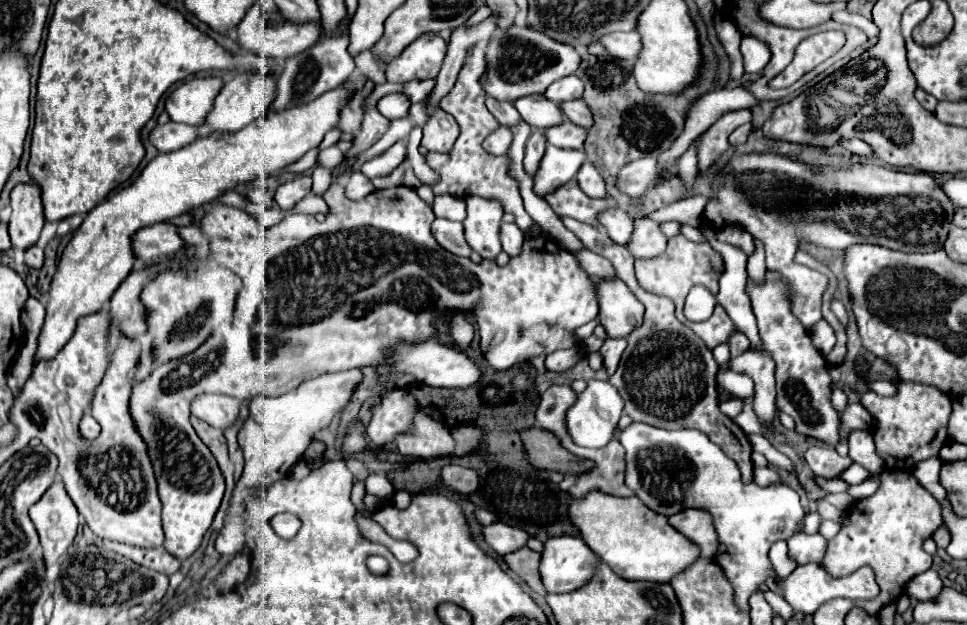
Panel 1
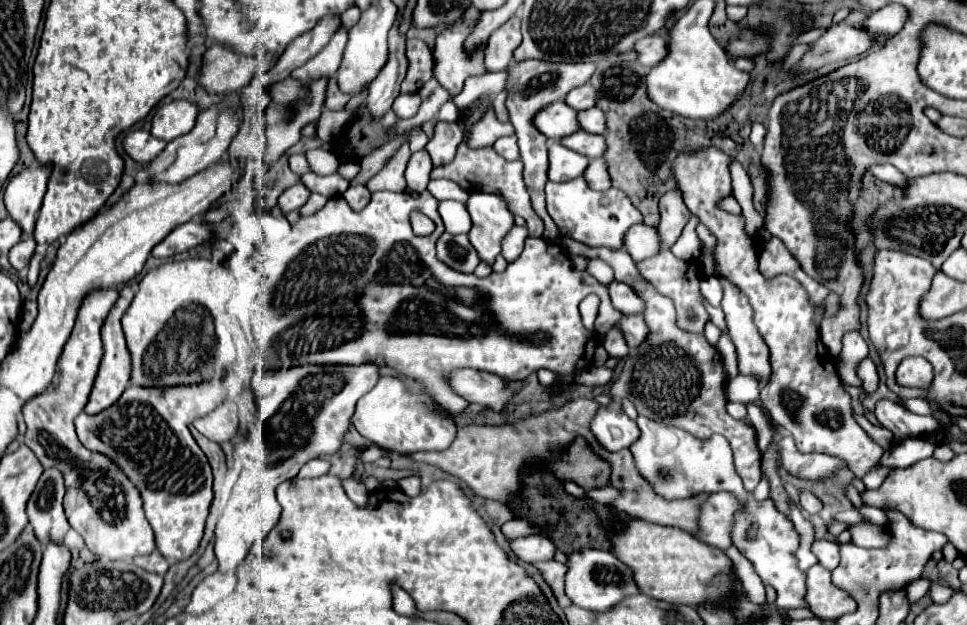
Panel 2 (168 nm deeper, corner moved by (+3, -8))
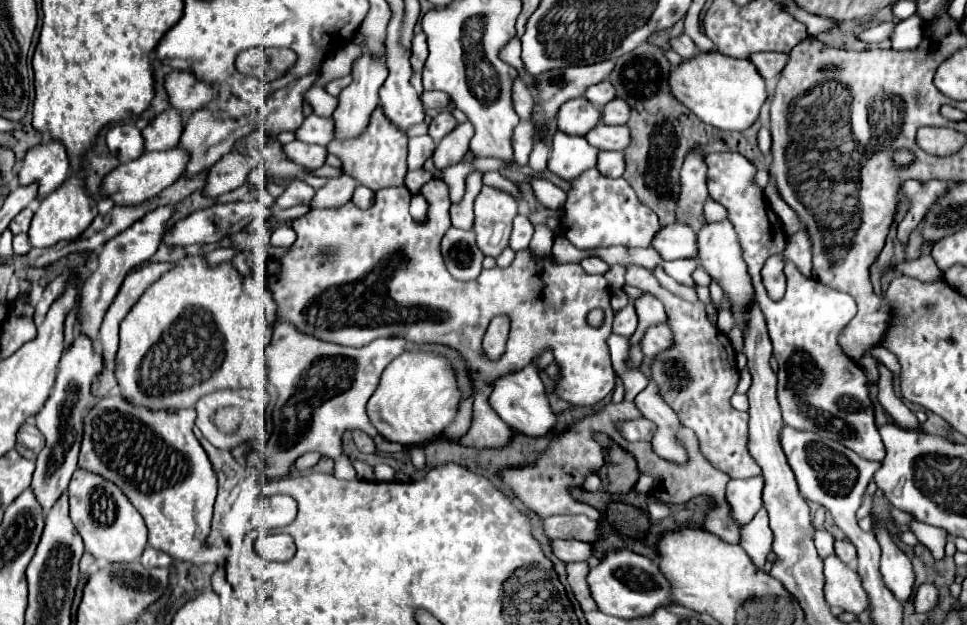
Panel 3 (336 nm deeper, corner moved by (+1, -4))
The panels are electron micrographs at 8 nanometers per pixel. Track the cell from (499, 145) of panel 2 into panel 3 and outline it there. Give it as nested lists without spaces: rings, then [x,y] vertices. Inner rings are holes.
[[[521,121],[513,133],[513,151],[517,165],[527,165],[529,155],[533,151],[533,143],[535,143],[533,121]]]

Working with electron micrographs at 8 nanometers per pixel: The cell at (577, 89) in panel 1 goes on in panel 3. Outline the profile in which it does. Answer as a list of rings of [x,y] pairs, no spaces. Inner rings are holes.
[[[605,79],[603,83],[597,83],[597,85],[591,85],[585,93],[587,99],[591,99],[591,103],[595,103],[595,107],[603,109],[609,101],[615,99],[615,87]]]

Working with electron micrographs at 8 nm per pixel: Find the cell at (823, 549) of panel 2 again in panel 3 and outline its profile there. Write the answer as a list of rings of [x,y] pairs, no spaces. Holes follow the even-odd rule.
[[[843,539],[843,541],[835,541],[835,555],[837,555],[839,559],[843,559],[843,563],[849,563],[849,565],[853,565],[855,559],[857,559],[855,545],[849,543],[847,539]]]

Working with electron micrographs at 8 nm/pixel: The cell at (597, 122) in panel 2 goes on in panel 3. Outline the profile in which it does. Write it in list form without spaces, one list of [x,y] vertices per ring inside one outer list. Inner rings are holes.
[[[613,99],[603,107],[603,123],[607,125],[625,125],[629,121],[631,107],[623,99]]]

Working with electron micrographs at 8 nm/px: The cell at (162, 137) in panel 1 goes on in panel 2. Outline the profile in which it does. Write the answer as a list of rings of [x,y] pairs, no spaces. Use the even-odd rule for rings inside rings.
[[[137,129],[123,139],[125,151],[139,163],[147,163],[147,161],[155,159],[165,149],[165,145],[167,145],[167,141],[155,139],[149,131],[143,131],[143,129]]]

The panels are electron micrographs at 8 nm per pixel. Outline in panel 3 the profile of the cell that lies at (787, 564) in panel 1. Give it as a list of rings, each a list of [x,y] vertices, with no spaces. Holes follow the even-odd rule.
[[[817,531],[815,533],[815,545],[817,545],[817,551],[823,559],[835,553],[833,543],[835,543],[835,537],[831,533],[827,533],[827,531]]]

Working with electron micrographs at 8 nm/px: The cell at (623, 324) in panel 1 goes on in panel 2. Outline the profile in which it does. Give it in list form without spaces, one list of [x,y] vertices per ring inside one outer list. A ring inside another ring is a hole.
[[[623,315],[615,323],[615,327],[623,333],[623,337],[631,349],[635,349],[641,343],[641,339],[645,339],[645,335],[649,333],[649,329],[645,327],[643,315]]]

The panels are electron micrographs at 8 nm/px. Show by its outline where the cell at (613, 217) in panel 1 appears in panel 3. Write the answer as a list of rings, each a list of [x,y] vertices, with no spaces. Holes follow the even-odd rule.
[[[685,223],[667,225],[655,235],[653,249],[663,259],[697,259],[697,237]]]

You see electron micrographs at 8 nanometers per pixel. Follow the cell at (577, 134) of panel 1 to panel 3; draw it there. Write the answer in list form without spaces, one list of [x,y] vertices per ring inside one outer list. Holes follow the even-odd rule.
[[[599,123],[599,127],[591,129],[585,139],[597,147],[597,149],[607,149],[607,151],[625,151],[631,143],[631,131],[627,125],[617,125],[609,127],[605,123]]]

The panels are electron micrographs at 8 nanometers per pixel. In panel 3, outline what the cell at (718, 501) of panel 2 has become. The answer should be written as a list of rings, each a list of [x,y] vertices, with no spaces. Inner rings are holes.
[[[763,477],[751,479],[731,479],[727,485],[727,501],[733,507],[735,519],[747,525],[755,513],[763,507]]]

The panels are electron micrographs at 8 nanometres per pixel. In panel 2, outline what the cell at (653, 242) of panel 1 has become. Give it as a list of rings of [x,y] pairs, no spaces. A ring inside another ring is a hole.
[[[675,189],[675,191],[665,193],[659,201],[659,213],[661,213],[661,221],[657,225],[657,233],[659,233],[661,245],[671,247],[691,217],[689,209],[685,207],[681,199],[681,191]]]

